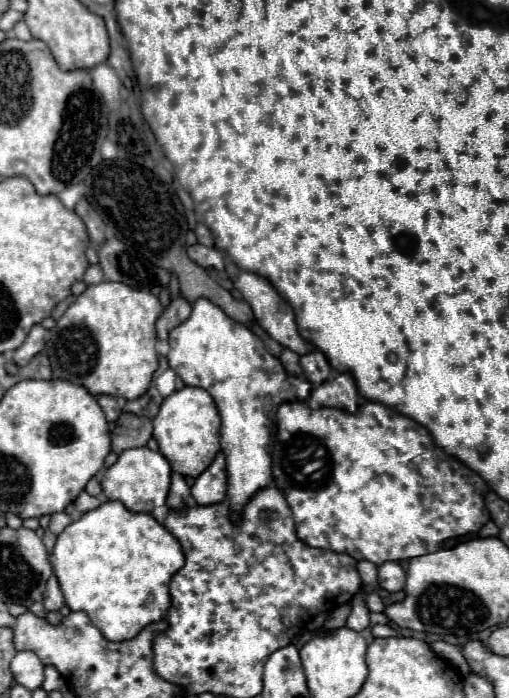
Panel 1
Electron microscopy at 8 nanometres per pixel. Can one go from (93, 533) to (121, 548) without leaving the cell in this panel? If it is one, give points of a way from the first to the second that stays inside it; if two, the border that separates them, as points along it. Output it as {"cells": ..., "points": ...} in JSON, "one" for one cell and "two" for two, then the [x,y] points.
{"cells":"one","points":[[103,527]]}

